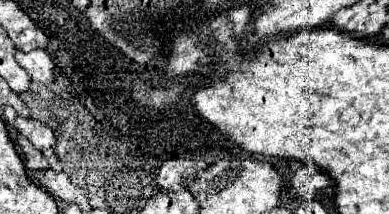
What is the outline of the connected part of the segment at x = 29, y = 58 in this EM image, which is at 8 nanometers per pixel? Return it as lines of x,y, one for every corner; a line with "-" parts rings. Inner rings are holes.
16,50
16,60
28,72
28,76
32,80
38,80
38,82
44,82
44,84
54,80
54,76
52,76
54,62
46,54
46,50
30,50
30,52

